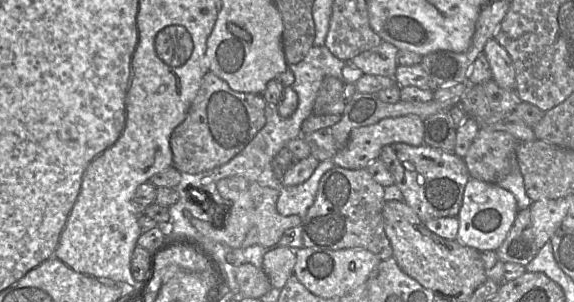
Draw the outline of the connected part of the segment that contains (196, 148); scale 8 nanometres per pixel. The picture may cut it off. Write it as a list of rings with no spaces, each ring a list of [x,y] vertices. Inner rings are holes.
[[[208,71],[186,118],[172,132],[173,166],[180,172],[198,174],[222,166],[239,154],[266,124],[266,101],[261,94],[234,91]]]

